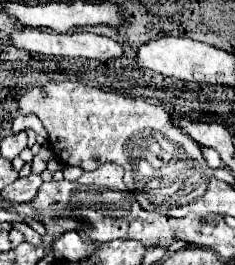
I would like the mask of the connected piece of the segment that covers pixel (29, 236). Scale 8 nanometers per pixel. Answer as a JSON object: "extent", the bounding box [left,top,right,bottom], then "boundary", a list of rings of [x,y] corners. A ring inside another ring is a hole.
{"extent":[16,222,42,246],"boundary":[[[20,222],[20,224],[16,224],[16,228],[24,234],[24,240],[26,240],[26,242],[30,242],[30,244],[34,244],[34,246],[42,246],[42,236],[40,236],[36,230],[32,230],[28,224]]]}

